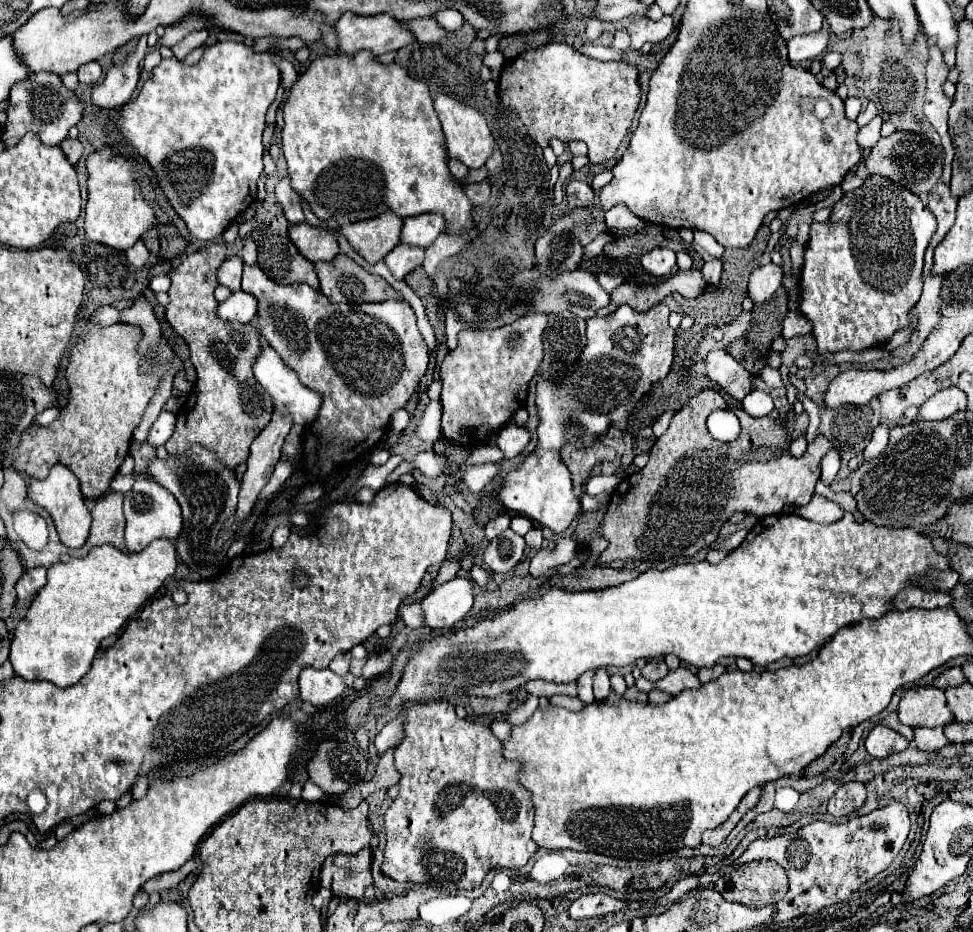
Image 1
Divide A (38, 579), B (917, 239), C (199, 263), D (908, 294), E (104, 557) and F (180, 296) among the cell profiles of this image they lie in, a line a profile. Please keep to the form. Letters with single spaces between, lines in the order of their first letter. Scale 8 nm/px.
A
B D
C F
E

